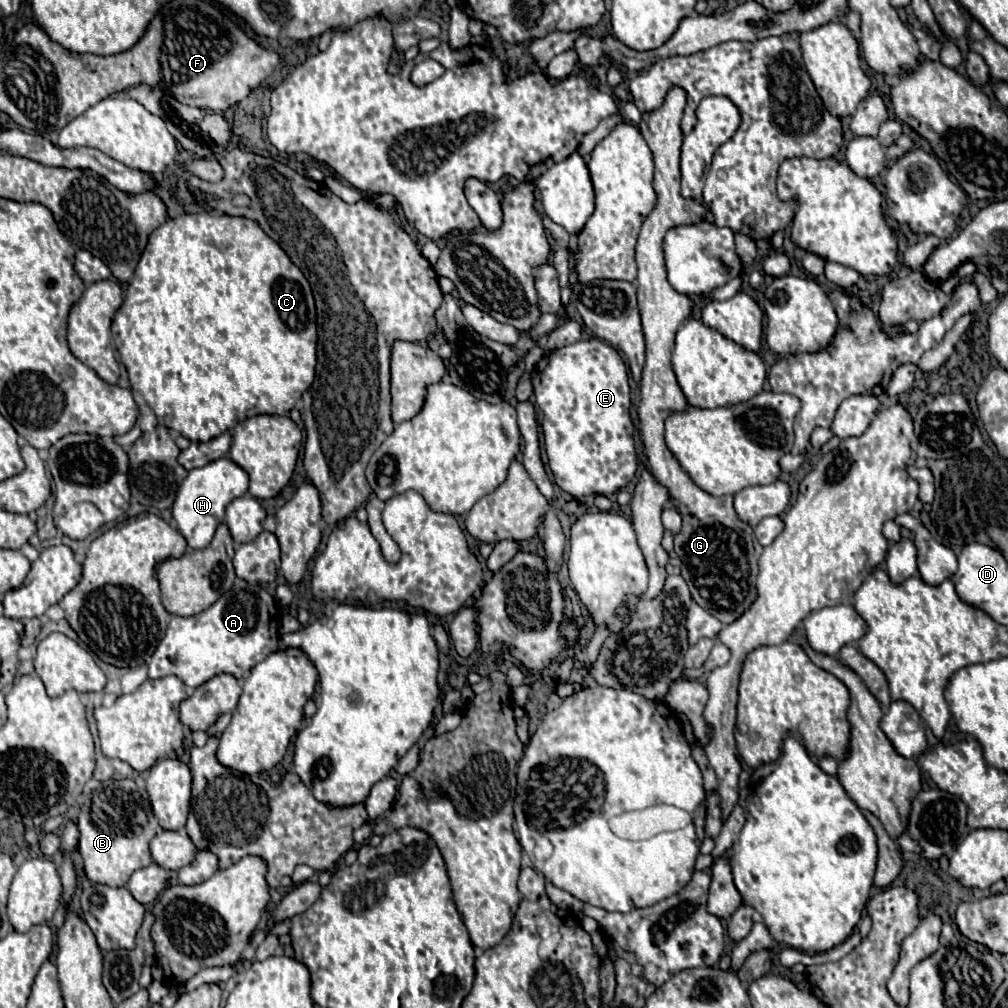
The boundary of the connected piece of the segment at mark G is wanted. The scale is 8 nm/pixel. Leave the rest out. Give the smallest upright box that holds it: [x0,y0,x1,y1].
[635,86,763,624]

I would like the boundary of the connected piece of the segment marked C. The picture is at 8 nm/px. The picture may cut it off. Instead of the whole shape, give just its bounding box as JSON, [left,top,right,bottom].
[111,212,317,442]

